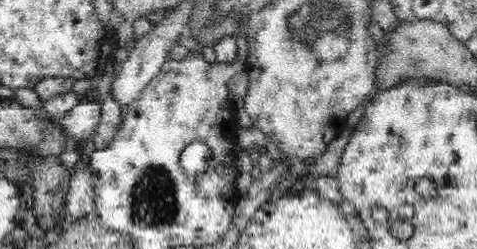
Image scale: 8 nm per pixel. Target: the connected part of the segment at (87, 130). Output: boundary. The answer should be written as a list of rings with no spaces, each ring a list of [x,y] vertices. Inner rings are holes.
[[[98,101],[83,102],[79,108],[71,108],[60,120],[61,130],[75,141],[91,139],[101,120],[101,105]]]

